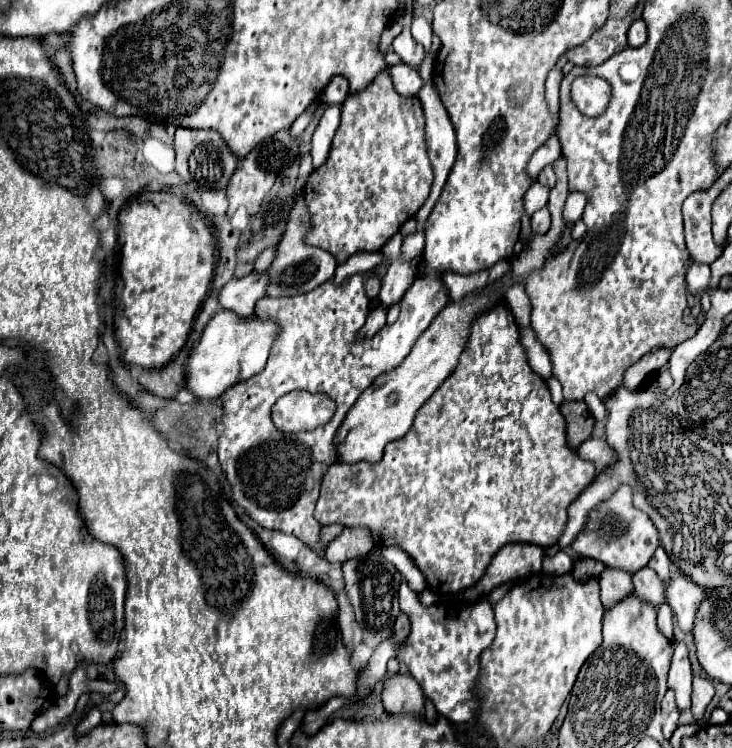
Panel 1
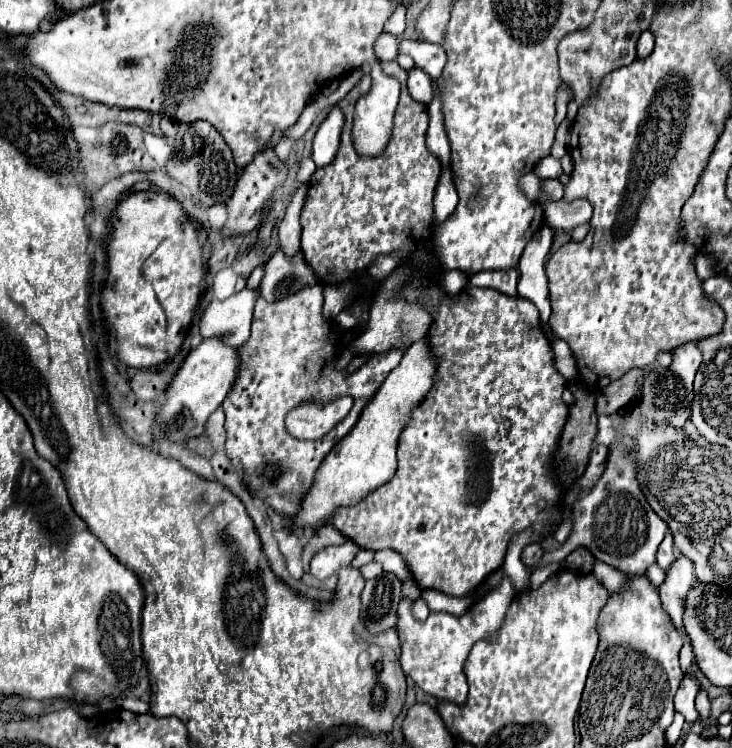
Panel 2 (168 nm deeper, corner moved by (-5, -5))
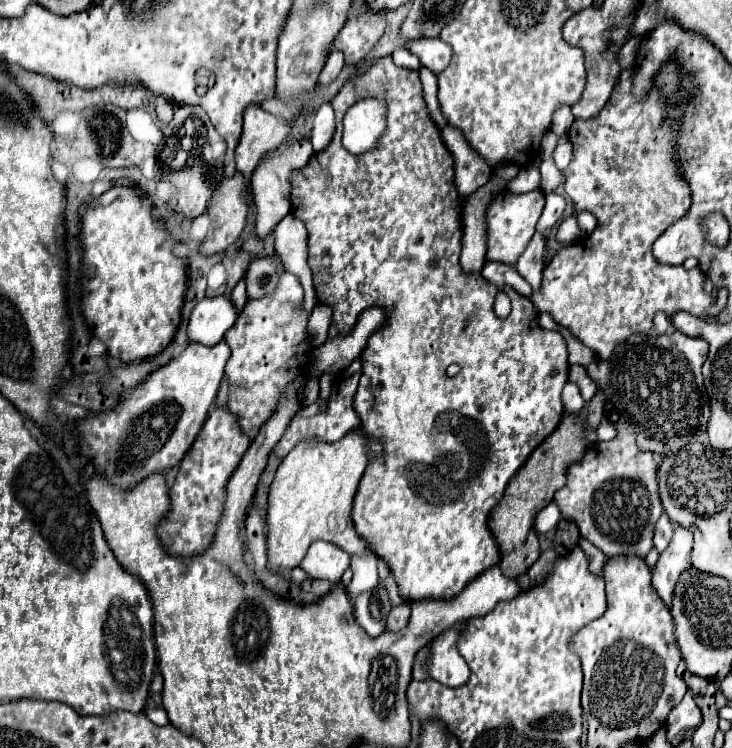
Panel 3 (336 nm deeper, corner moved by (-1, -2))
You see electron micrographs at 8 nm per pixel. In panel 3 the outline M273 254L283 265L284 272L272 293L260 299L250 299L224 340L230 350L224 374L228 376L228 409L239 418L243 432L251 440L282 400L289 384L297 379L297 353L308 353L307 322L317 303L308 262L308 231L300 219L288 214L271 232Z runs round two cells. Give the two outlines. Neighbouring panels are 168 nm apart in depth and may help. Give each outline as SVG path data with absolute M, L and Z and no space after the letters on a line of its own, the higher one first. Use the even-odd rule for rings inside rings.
M288 214L274 227L271 234L274 244L273 254L280 260L284 272L298 277L304 291L302 308L306 313L312 313L317 298L308 262L307 228L300 219Z
M283 272L279 276L279 282L272 293L260 299L250 299L244 305L242 313L238 314L238 320L233 327L228 329L224 340L230 350L224 374L228 376L228 409L239 418L243 432L251 440L259 434L259 429L273 413L282 400L289 384L297 379L297 353L308 353L307 347L307 322L309 314L302 308L304 291L297 276L289 272Z

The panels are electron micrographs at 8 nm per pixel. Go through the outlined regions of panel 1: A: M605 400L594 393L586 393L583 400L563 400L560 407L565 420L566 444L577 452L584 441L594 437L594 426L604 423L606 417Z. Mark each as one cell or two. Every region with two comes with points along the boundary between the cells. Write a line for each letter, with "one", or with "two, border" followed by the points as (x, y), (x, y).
A: two, border (583, 399), (589, 412), (596, 424)

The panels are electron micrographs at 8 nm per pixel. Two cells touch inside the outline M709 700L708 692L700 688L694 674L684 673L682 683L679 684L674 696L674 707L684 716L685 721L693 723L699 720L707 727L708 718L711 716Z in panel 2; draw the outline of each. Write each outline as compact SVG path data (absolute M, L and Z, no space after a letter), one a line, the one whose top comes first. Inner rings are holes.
M684 673L682 683L679 684L674 696L674 707L679 714L684 716L685 721L693 723L699 719L695 707L695 697L700 690L699 681L692 673Z
M705 689L698 690L695 697L695 707L699 714L699 722L703 722L703 726L707 727L709 716L711 716L711 702L709 701L708 692Z

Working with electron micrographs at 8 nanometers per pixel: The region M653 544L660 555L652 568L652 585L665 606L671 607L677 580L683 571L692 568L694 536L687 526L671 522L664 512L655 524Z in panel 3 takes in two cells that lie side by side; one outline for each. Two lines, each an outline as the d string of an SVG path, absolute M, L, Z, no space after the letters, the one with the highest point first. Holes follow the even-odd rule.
M662 513L659 516L659 520L655 524L653 544L655 548L659 550L661 554L664 549L667 549L669 543L671 542L674 529L672 527L672 522L669 520L667 513Z
M672 522L674 533L667 549L661 552L652 568L652 585L666 607L671 607L673 590L683 571L692 568L694 536L687 526Z

